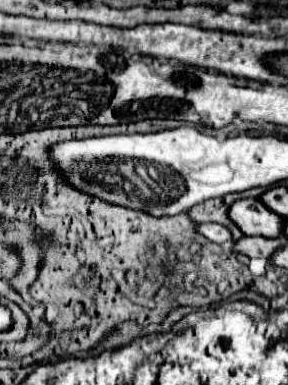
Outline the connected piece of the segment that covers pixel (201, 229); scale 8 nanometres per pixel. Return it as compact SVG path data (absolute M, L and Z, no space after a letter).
M197 224L197 228L195 228L201 236L205 236L207 240L211 240L211 242L215 242L215 244L227 244L227 242L231 242L231 234L229 234L229 230L227 228L223 228L221 224Z

